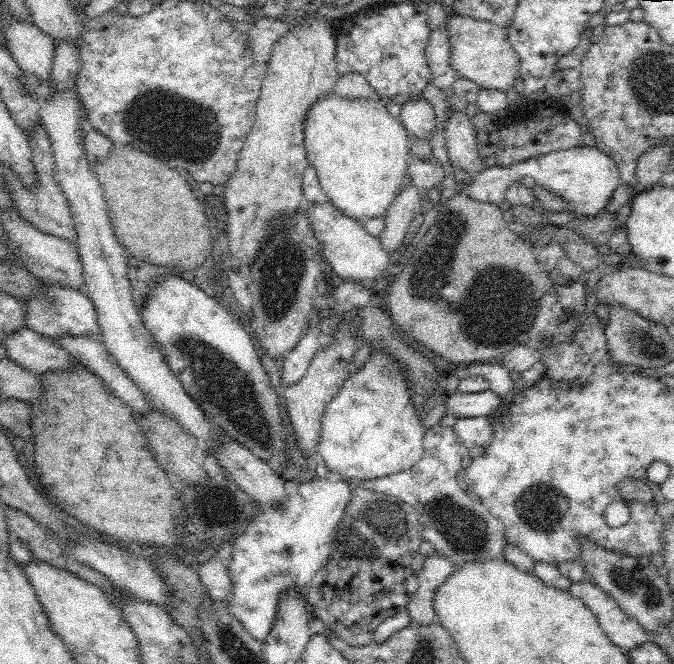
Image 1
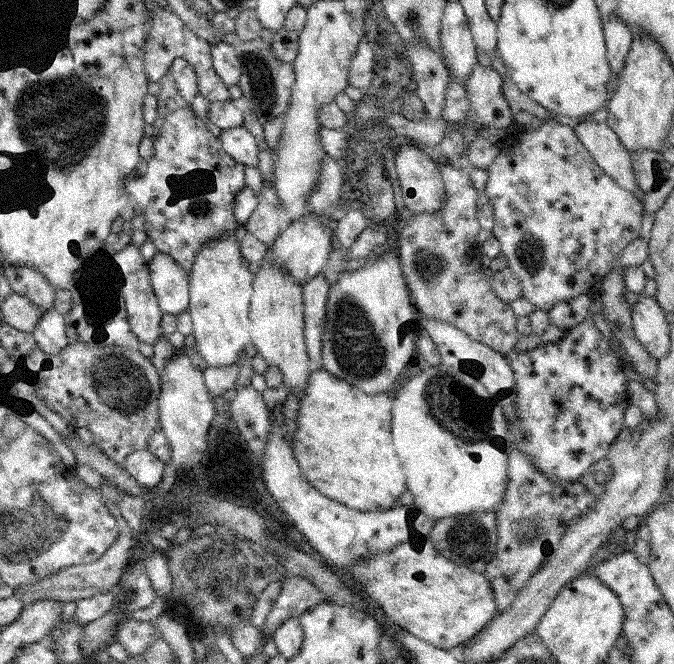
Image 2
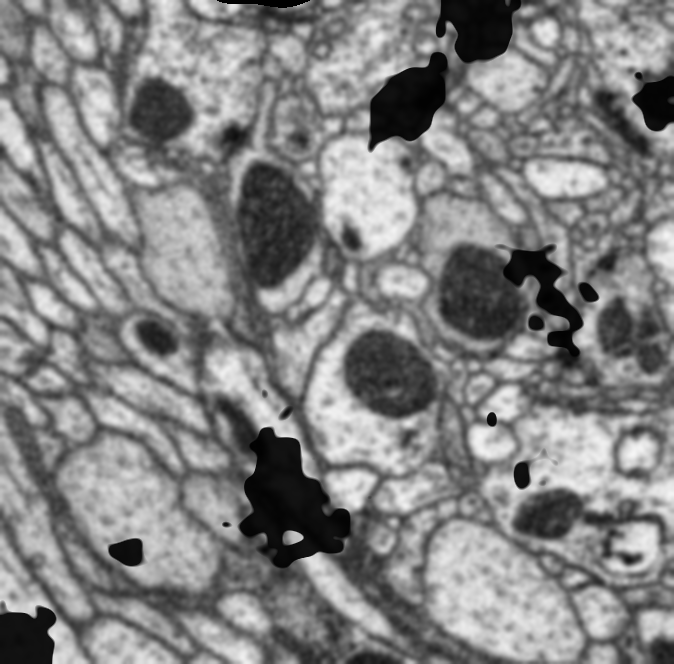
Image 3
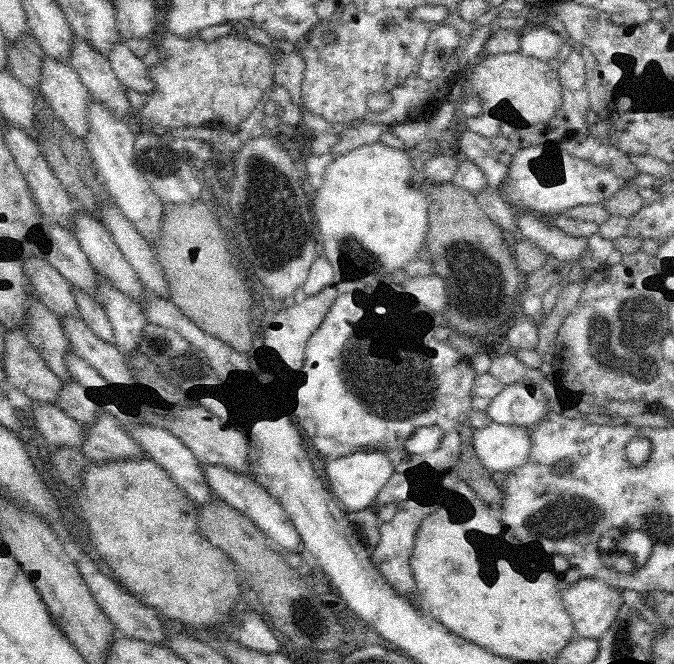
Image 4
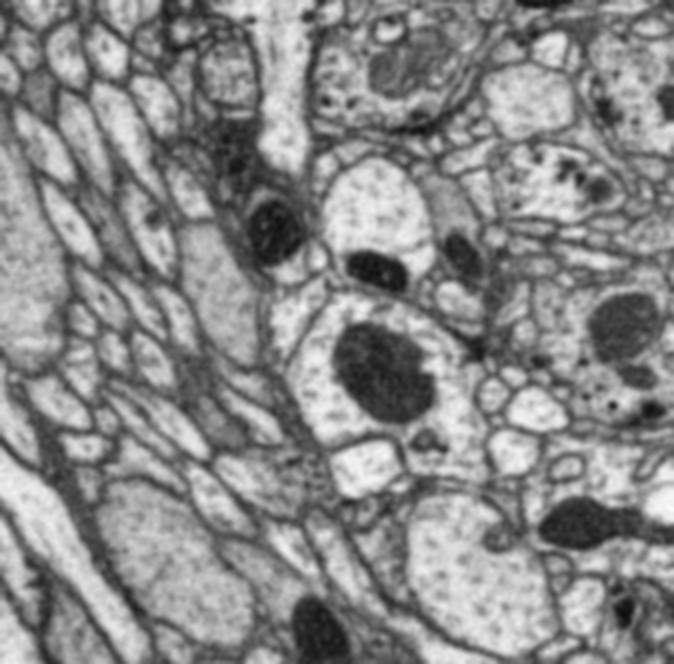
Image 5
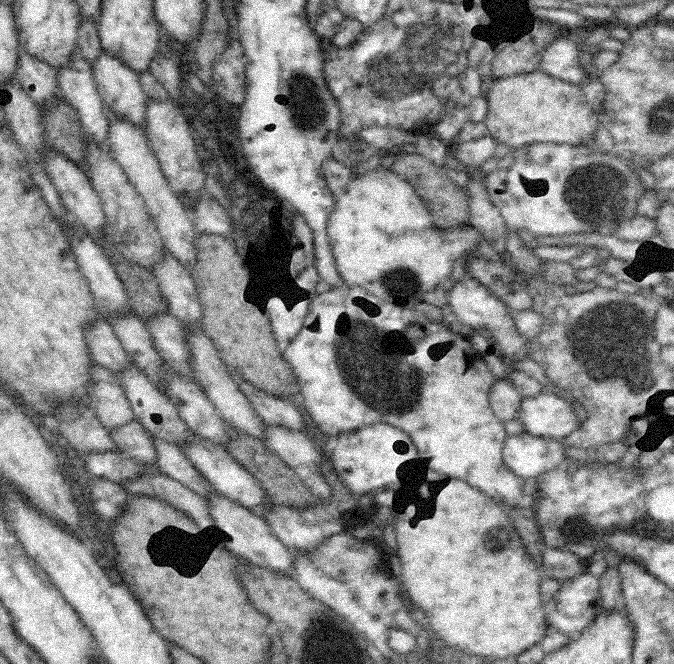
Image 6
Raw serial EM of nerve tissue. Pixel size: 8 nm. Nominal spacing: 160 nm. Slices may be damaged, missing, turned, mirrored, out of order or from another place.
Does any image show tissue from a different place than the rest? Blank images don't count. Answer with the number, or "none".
2

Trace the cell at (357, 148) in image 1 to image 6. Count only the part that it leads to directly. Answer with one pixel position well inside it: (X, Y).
(383, 238)

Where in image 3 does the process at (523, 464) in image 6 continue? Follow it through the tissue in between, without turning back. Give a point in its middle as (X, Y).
(489, 443)

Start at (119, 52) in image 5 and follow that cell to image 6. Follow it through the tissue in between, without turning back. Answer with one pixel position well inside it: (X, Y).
(119, 87)

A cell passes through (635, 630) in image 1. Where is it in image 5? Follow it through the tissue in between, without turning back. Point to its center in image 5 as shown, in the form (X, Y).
(582, 608)

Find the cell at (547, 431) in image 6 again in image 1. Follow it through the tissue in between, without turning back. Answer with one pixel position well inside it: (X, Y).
(486, 404)

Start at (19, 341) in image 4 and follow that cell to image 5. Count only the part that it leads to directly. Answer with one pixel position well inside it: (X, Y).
(48, 393)

